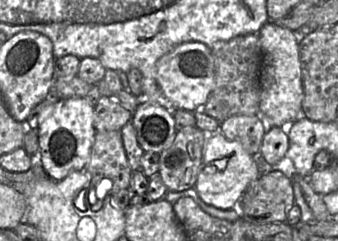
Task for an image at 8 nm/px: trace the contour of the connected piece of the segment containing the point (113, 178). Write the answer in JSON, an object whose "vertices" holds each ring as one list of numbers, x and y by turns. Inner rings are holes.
{"vertices":[[121,131,96,133,86,171,111,181,108,196,120,190,132,190,132,172,122,142]]}

